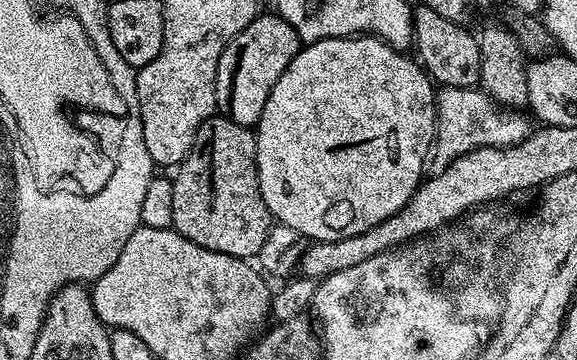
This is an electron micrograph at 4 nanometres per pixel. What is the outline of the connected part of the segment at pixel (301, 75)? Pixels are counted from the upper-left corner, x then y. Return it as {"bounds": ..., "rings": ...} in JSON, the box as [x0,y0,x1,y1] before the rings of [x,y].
{"bounds":[254,35,438,242],"rings":[[[361,35],[359,37],[327,37],[321,41],[313,41],[305,44],[301,48],[300,53],[294,55],[290,67],[286,67],[286,71],[282,71],[278,83],[274,83],[274,87],[270,91],[270,99],[266,99],[266,107],[262,107],[260,121],[254,126],[254,132],[256,134],[256,166],[258,167],[258,179],[260,180],[262,199],[266,199],[266,207],[279,224],[285,225],[286,227],[294,227],[294,231],[298,231],[309,242],[337,241],[338,239],[353,237],[354,235],[362,235],[364,231],[370,231],[370,227],[382,223],[382,219],[390,219],[390,215],[394,215],[399,209],[406,207],[406,203],[412,198],[414,191],[426,177],[426,166],[430,161],[432,142],[436,139],[436,95],[438,92],[437,86],[434,84],[432,78],[425,73],[424,67],[420,64],[419,60],[413,59],[411,56],[408,58],[408,56],[409,54],[407,52],[390,47],[385,41],[380,40],[380,38],[367,35]]]}

